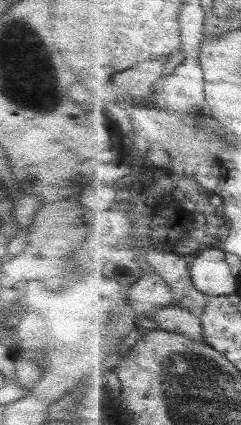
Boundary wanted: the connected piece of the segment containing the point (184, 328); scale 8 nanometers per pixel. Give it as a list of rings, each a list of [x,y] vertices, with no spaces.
[[[174,305],[167,309],[153,311],[147,317],[155,321],[161,330],[178,332],[181,335],[189,336],[190,339],[207,343],[203,319],[180,306]]]

